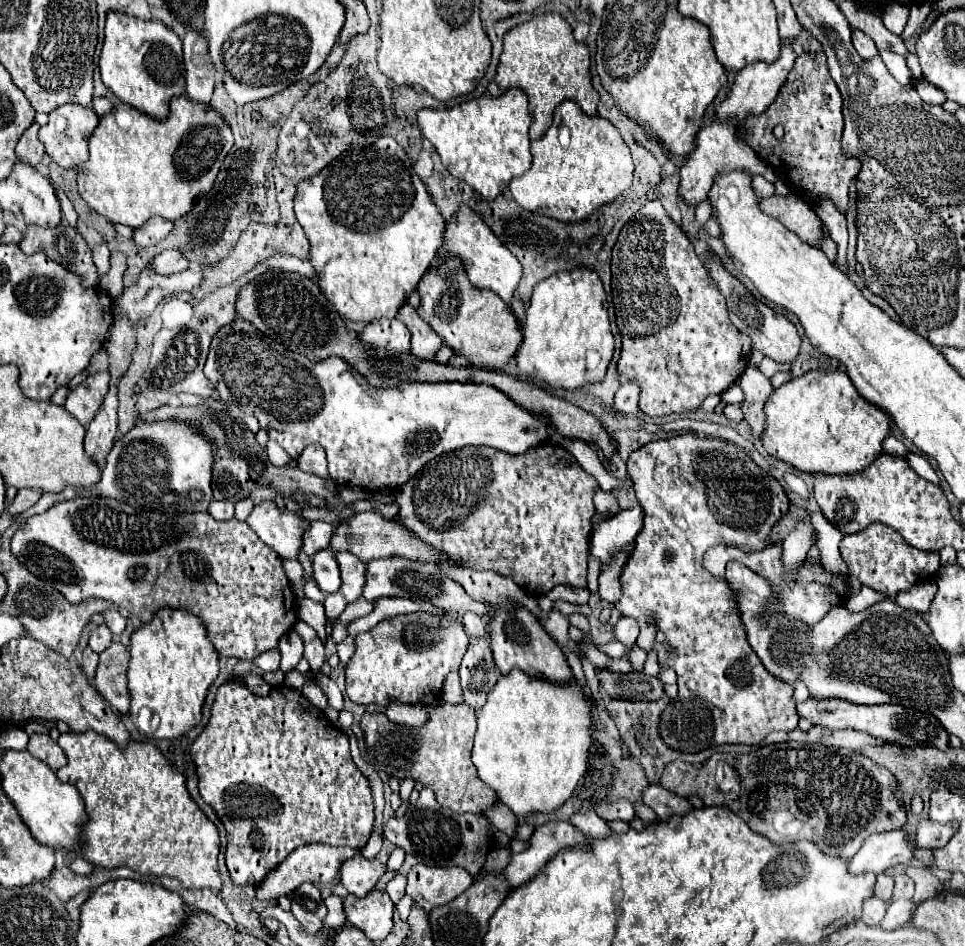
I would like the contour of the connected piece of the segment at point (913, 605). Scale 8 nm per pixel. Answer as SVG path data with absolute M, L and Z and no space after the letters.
M925 579L925 581L919 581L913 589L905 591L901 599L893 599L893 601L905 609L913 609L927 615L935 593L937 593L937 583L933 579Z

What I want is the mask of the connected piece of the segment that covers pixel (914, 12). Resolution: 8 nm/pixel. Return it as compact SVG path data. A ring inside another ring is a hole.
M915 3L915 5L911 5L909 19L907 19L907 25L905 25L901 37L907 39L907 37L911 37L913 33L917 33L917 31L921 29L921 25L925 23L925 19L927 19L929 13L931 13L931 5L929 5L929 3Z

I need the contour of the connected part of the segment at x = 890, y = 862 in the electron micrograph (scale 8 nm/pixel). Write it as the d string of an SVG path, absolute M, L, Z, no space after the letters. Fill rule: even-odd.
M895 829L887 833L873 833L861 845L857 855L849 861L851 873L883 873L889 867L907 863L915 859L915 841L909 839L905 829Z

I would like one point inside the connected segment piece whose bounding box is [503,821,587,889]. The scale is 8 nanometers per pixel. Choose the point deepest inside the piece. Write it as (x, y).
(548, 839)

